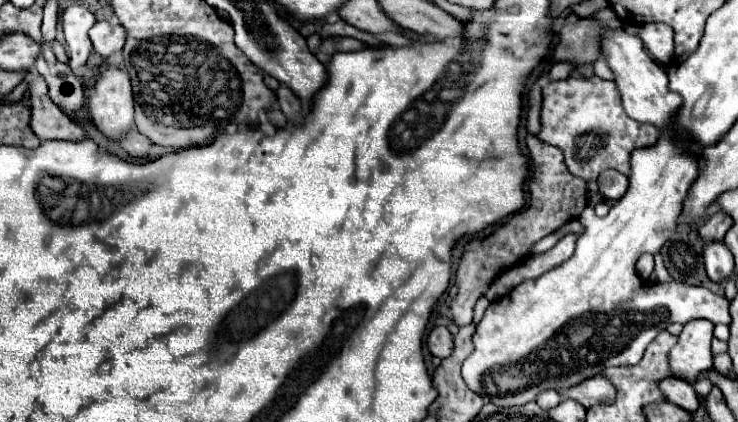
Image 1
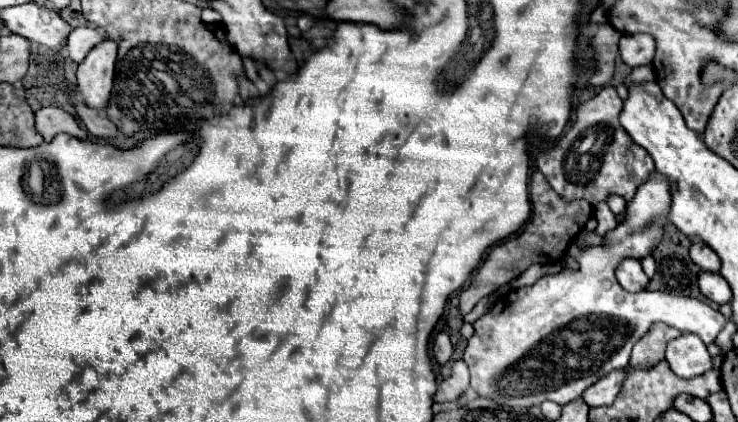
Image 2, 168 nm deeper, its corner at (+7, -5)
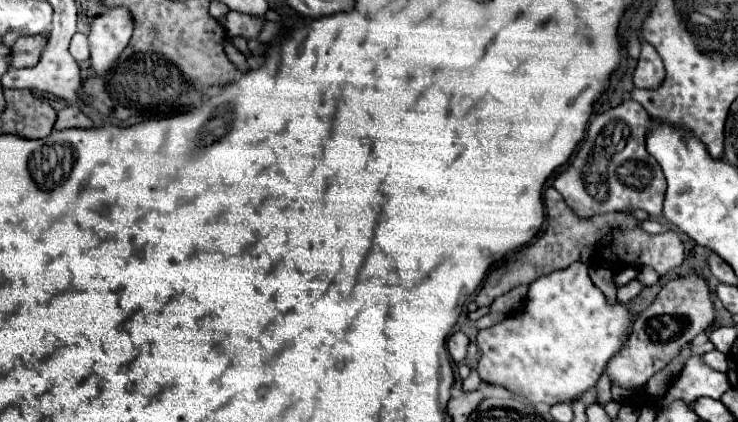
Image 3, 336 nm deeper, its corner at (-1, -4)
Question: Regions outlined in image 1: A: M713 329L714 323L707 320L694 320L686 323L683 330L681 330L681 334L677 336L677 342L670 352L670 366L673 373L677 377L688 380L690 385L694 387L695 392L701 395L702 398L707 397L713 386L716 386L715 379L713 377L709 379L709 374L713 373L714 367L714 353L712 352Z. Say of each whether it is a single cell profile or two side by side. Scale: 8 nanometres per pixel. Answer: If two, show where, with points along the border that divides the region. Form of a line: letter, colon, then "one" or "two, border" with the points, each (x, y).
A: two, border (712, 369), (710, 367), (703, 369), (695, 377), (688, 380)

